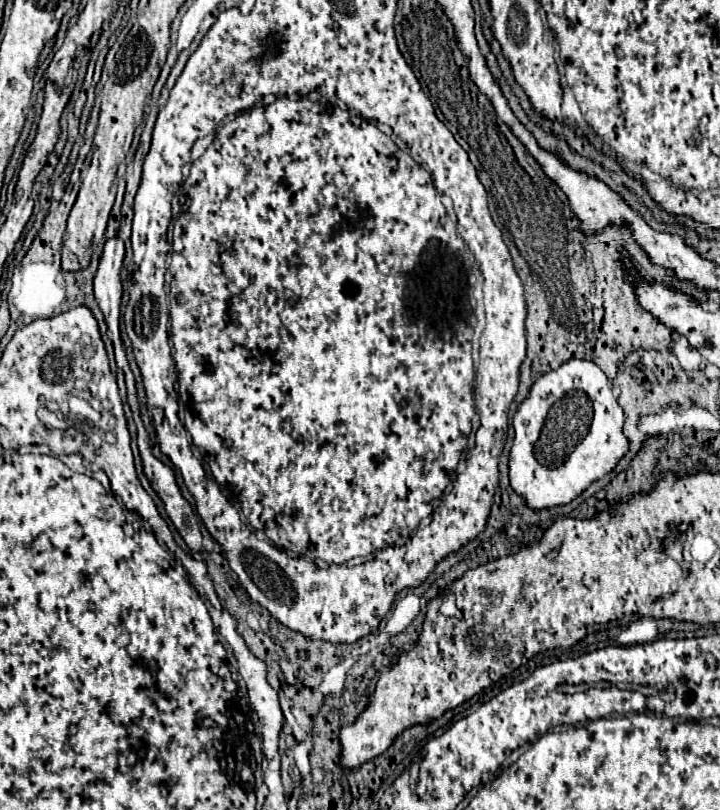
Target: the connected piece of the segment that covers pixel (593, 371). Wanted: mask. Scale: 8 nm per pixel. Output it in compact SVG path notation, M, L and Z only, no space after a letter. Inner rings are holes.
M571 359L557 370L539 377L531 387L529 397L519 405L513 427L515 441L509 457L509 483L521 495L529 509L543 511L557 505L571 503L593 481L615 469L619 459L629 451L629 439L623 433L625 413L611 393L611 381L593 361Z

